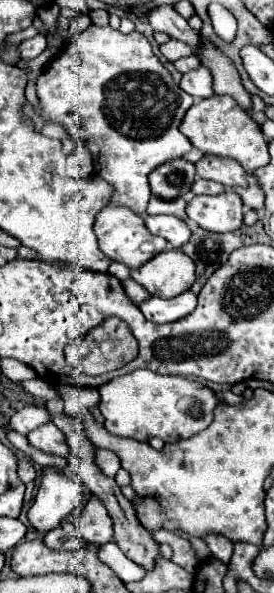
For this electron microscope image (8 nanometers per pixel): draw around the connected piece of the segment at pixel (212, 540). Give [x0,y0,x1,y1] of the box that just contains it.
[203,534,233,564]

